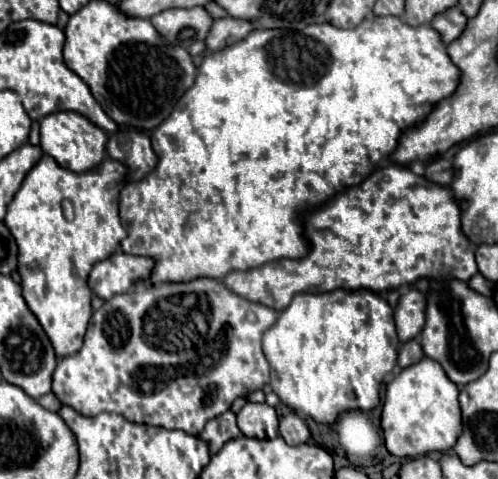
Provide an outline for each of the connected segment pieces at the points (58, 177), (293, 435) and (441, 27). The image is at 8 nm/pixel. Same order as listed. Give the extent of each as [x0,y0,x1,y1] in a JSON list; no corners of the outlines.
[[5,155,129,359],[279,413,309,445],[431,7,467,45]]

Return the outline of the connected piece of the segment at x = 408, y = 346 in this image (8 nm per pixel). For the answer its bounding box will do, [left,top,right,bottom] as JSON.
[399,339,423,369]

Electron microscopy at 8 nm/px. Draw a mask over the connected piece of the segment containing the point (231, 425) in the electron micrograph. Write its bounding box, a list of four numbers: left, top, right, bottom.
[199,411,241,455]

